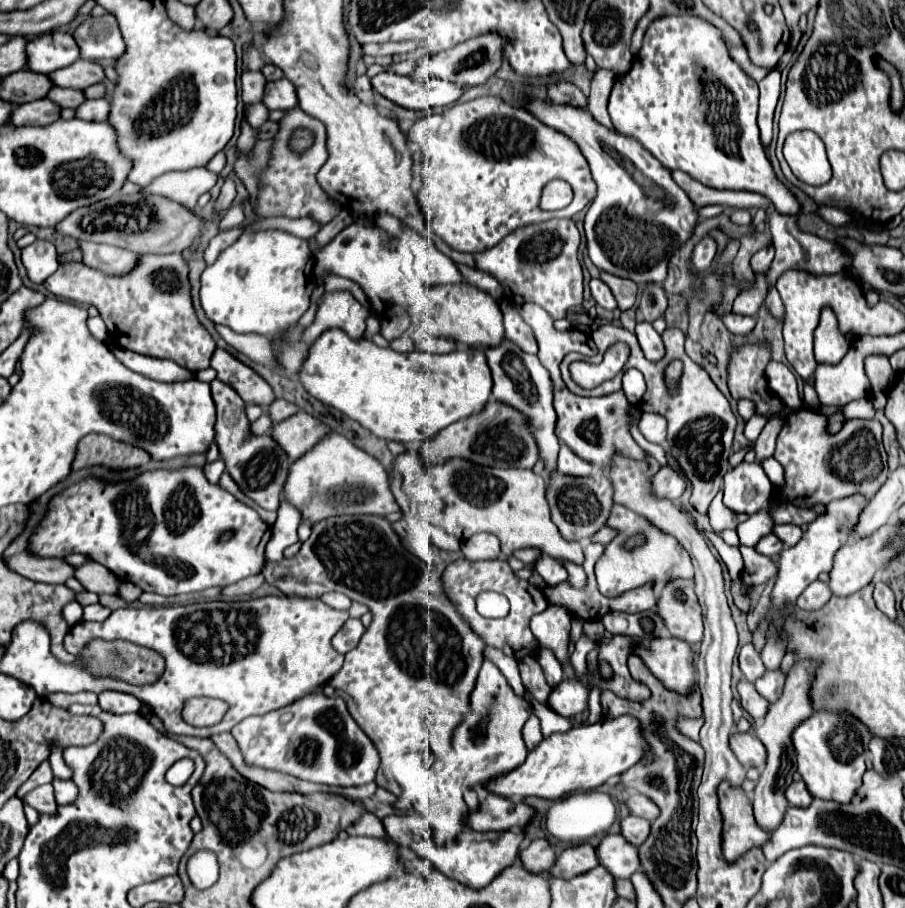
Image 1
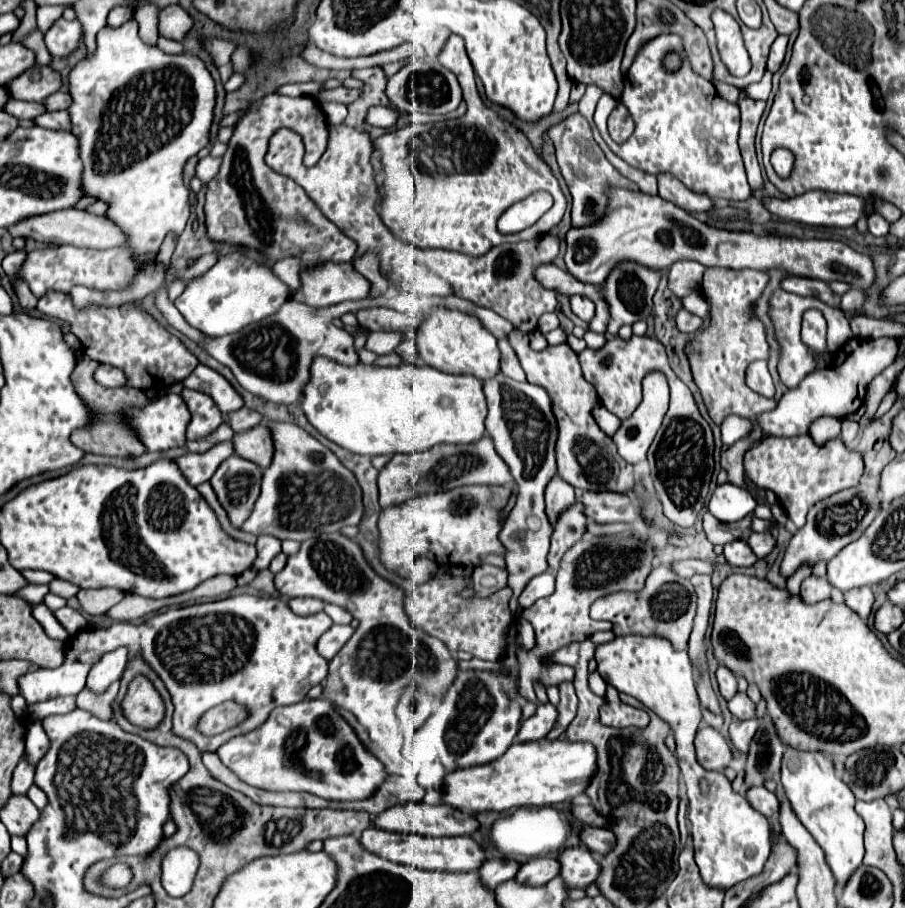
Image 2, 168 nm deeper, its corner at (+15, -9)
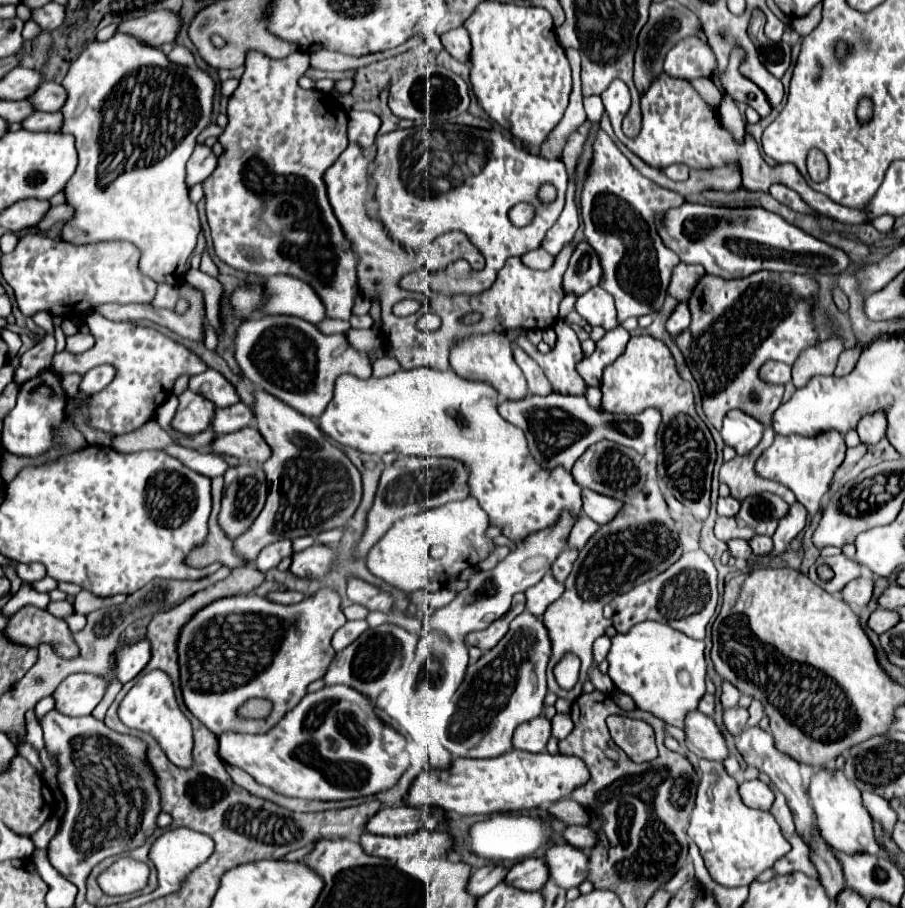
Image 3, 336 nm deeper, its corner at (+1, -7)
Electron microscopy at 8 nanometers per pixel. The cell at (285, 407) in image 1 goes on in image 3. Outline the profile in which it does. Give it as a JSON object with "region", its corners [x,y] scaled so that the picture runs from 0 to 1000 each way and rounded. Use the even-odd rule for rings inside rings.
{"region":[[[260,444],[260,446],[246,448],[246,450],[242,450],[242,448],[238,450],[233,472],[240,479],[246,479],[246,477],[257,477],[266,470],[273,470],[277,464],[280,464],[277,448],[273,448],[269,444]]]}

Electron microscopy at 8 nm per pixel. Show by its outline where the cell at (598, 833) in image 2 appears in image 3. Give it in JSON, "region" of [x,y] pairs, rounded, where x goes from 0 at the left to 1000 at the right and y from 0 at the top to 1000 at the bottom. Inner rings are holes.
{"region":[[[624,911],[620,922],[624,924],[624,928],[629,928],[629,931],[642,935],[642,937],[653,935],[657,931],[657,926],[660,926],[657,917],[653,913],[649,913],[649,911]]]}

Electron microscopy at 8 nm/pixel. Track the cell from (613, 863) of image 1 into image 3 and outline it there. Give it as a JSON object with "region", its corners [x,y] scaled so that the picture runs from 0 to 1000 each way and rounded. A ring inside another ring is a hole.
{"region":[[[622,928],[607,933],[600,948],[604,948],[609,968],[622,979],[640,977],[649,968],[651,944],[631,931]]]}

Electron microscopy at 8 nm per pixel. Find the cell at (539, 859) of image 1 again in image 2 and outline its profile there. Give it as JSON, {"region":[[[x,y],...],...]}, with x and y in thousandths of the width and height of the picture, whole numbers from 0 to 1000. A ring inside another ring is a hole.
{"region":[[[540,946],[531,953],[529,957],[529,964],[531,964],[531,970],[547,979],[551,977],[554,972],[567,968],[567,964],[571,964],[571,955],[576,955],[573,948],[567,948],[567,946]]]}

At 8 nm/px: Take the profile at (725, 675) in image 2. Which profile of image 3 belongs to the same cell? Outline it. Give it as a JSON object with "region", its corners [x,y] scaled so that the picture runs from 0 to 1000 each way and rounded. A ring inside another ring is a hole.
{"region":[[[799,752],[799,757],[797,757],[797,768],[794,768],[794,772],[797,772],[797,776],[799,776],[799,781],[806,781],[806,779],[812,779],[814,776],[814,772],[817,772],[817,768],[819,768],[819,763],[808,754],[808,752]]]}

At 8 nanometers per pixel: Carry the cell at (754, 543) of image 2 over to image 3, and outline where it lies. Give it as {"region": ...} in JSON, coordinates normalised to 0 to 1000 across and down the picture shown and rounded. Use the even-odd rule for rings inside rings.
{"region":[[[834,589],[834,591],[828,596],[828,600],[830,600],[830,605],[832,605],[832,611],[845,611],[845,609],[850,609],[850,607],[854,605],[854,596],[852,596],[852,591],[848,591],[848,589]]]}

